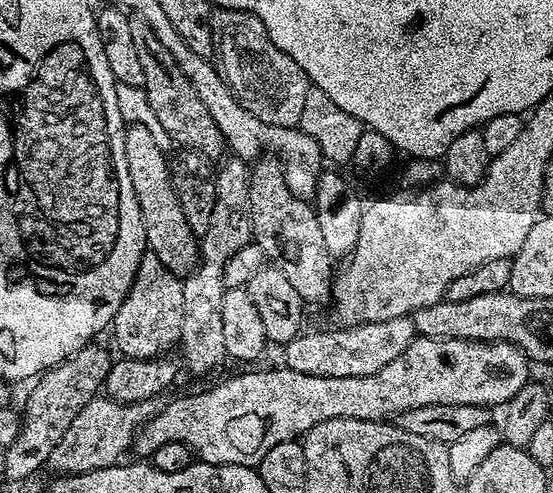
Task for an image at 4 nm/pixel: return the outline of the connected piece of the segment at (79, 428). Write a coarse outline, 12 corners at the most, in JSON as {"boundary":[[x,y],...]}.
{"boundary":[[98,398],[75,414],[48,471],[110,468],[158,411]]}

